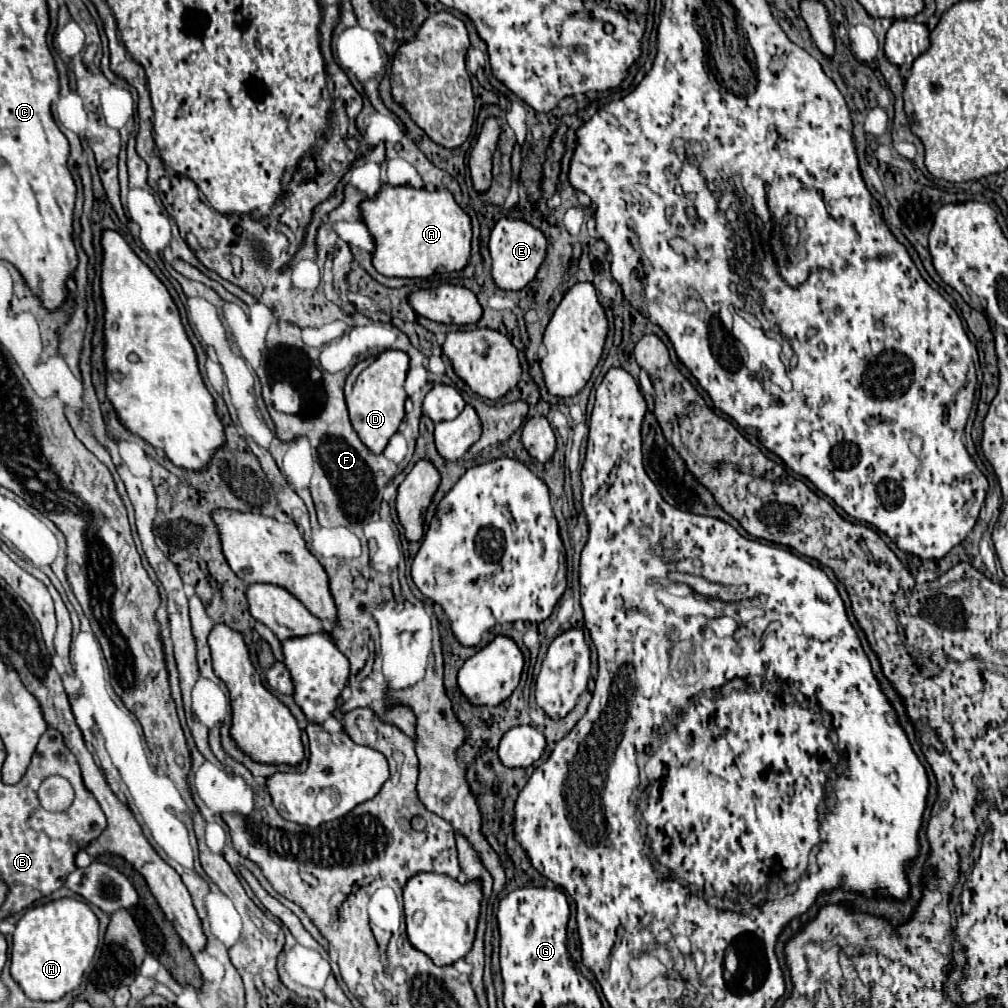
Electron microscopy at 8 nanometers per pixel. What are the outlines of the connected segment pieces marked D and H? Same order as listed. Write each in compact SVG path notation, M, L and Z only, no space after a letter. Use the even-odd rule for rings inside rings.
M385 349L377 355L371 355L363 361L359 361L353 371L347 377L347 407L349 407L349 417L351 423L357 431L357 435L361 437L361 441L373 451L373 453L383 453L383 449L387 447L389 439L399 431L399 425L405 417L405 409L403 403L407 399L405 393L405 375L409 369L409 355L403 351L395 351L395 349ZM367 389L375 395L371 395L371 399L361 397L361 393L365 395Z
M61 897L25 911L13 933L11 975L29 999L57 1001L79 987L99 943L99 919L77 897Z

